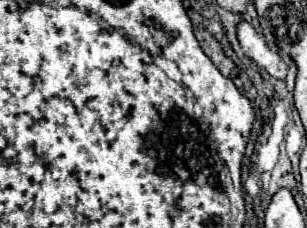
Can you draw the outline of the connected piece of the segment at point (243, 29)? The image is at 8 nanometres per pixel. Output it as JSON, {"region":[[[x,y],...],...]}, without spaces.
{"region":[[[246,21],[238,23],[238,41],[246,57],[250,57],[258,67],[266,69],[276,79],[286,79],[288,65],[282,61],[278,53],[270,51],[270,47],[264,41],[264,35],[256,33],[256,29],[250,23]]]}

